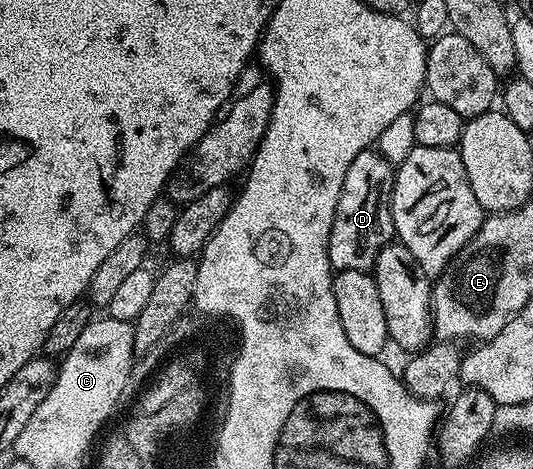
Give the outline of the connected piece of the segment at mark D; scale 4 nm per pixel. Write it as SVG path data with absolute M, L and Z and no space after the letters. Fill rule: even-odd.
M379 151L360 152L358 158L350 162L328 235L328 257L336 272L372 272L378 254L386 245L393 243L396 227L392 217L392 187L395 177L393 164Z

